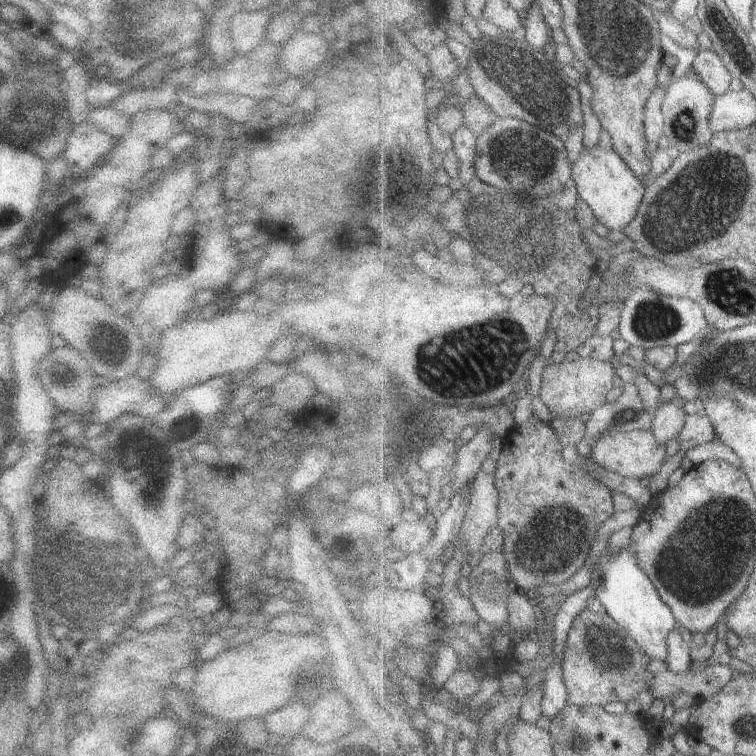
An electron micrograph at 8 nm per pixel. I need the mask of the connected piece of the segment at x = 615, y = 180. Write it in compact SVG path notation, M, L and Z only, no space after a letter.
M596 145L582 153L573 166L574 184L582 197L592 207L601 224L612 231L623 231L639 215L647 196L647 185L634 172L615 148L602 148Z

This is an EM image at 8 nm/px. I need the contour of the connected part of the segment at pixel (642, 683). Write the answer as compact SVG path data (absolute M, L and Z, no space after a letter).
M586 609L576 619L569 632L565 658L562 662L565 681L572 705L606 706L616 700L636 700L638 694L651 688L654 674L648 670L651 656L645 653L631 634L608 612L597 614Z

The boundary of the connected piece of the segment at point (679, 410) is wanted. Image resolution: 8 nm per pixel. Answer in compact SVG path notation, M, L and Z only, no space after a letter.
M677 394L677 398L658 408L652 431L662 444L666 445L674 438L678 440L684 430L687 423L687 413L684 410L686 401Z

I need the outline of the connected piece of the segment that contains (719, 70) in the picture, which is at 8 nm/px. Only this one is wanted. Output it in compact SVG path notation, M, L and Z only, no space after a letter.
M709 49L700 52L692 62L692 72L702 79L715 92L716 96L732 90L730 86L732 86L735 76L716 50Z

